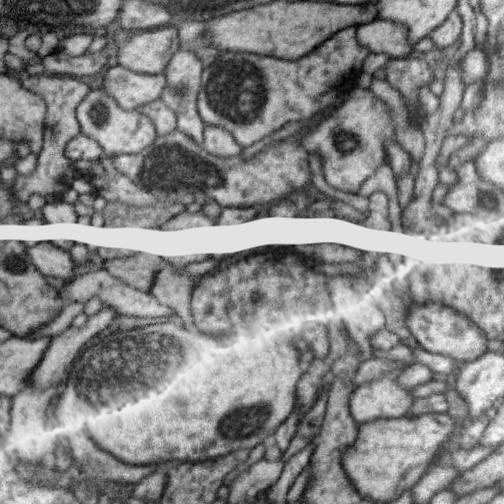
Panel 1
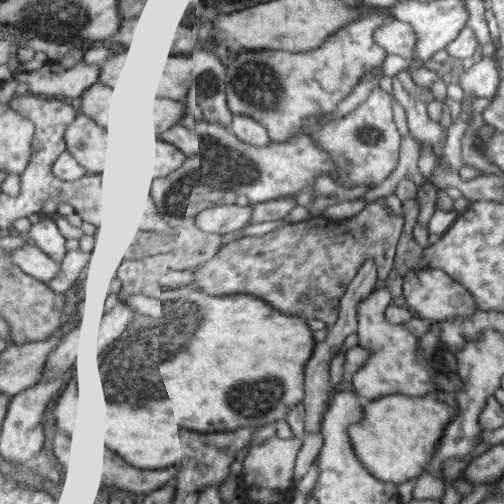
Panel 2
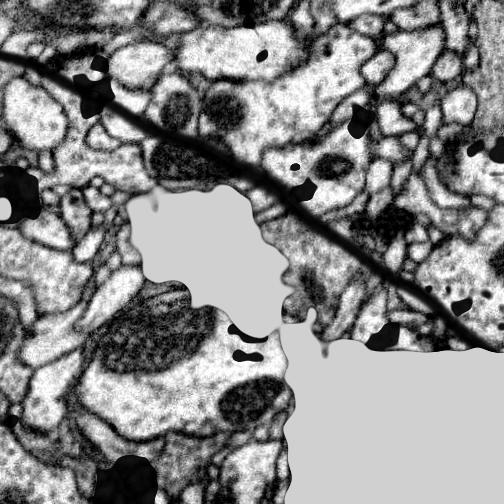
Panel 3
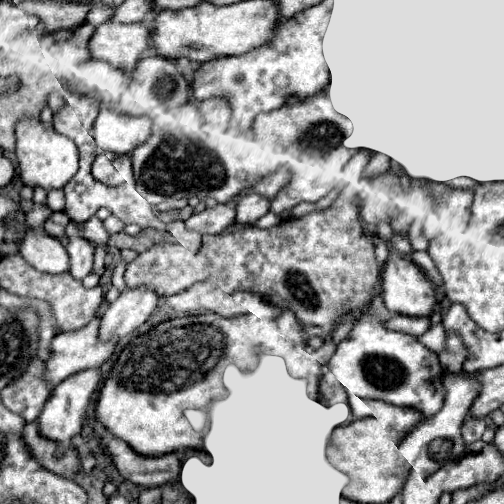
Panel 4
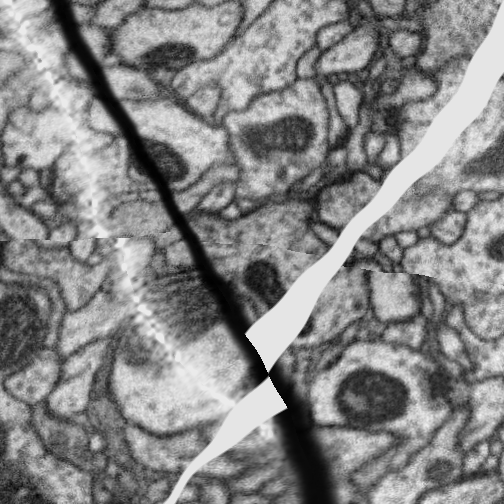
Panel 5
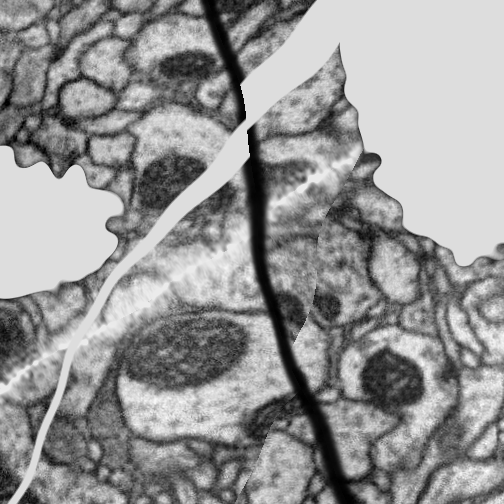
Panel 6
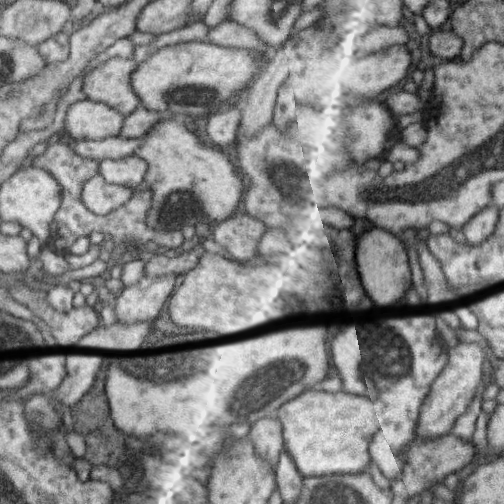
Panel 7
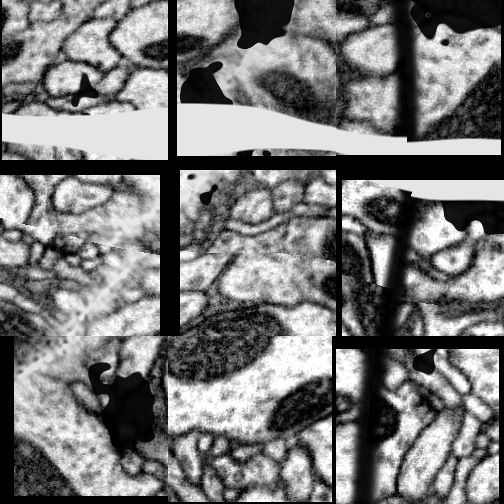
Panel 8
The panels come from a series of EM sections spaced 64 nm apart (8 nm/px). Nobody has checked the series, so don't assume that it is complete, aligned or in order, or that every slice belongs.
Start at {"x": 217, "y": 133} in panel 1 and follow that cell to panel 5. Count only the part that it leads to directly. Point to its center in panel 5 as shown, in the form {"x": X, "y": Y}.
{"x": 204, "y": 103}

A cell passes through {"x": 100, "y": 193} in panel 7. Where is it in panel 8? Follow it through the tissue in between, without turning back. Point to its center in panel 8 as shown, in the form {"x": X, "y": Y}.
{"x": 72, "y": 197}

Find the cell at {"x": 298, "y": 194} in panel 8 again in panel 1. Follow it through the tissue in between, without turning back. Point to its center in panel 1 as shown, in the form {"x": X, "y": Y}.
{"x": 233, "y": 219}

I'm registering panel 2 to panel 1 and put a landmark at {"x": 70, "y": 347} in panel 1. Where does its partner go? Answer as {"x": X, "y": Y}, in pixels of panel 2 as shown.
{"x": 68, "y": 352}

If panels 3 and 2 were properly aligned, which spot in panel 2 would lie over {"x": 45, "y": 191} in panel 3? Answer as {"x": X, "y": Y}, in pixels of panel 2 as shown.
{"x": 15, "y": 221}

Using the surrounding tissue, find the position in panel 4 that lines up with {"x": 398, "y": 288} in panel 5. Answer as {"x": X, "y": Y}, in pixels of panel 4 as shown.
{"x": 404, "y": 279}

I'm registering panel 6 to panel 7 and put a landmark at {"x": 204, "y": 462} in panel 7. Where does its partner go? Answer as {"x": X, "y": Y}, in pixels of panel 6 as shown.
{"x": 226, "y": 482}

